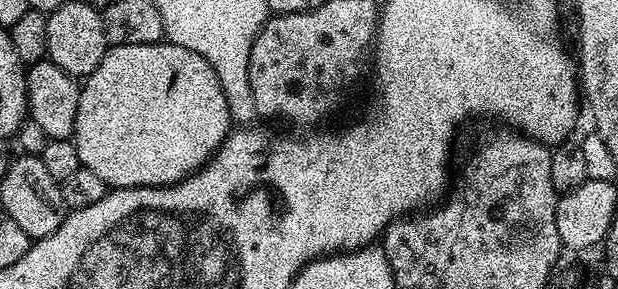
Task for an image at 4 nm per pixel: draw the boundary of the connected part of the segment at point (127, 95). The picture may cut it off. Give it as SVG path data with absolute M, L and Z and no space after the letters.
M169 42L156 44L116 44L107 47L104 58L92 74L81 81L76 110L76 126L72 137L76 150L80 154L82 167L92 170L111 189L115 188L164 188L168 184L177 184L184 177L192 175L199 168L205 168L216 149L226 140L232 131L232 121L228 110L228 100L224 98L224 90L220 86L220 78L216 78L216 70L200 54L192 54L192 50L184 50L184 46L176 46Z

